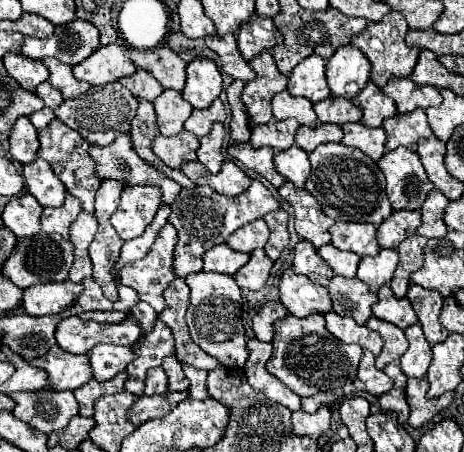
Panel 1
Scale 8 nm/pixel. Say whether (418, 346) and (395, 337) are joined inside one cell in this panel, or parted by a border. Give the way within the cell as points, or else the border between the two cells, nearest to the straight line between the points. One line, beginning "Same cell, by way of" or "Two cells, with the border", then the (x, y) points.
Two cells, with the border (399, 362), (400, 357), (407, 351), (407, 348), (409, 347), (409, 341), (405, 336), (405, 331)

